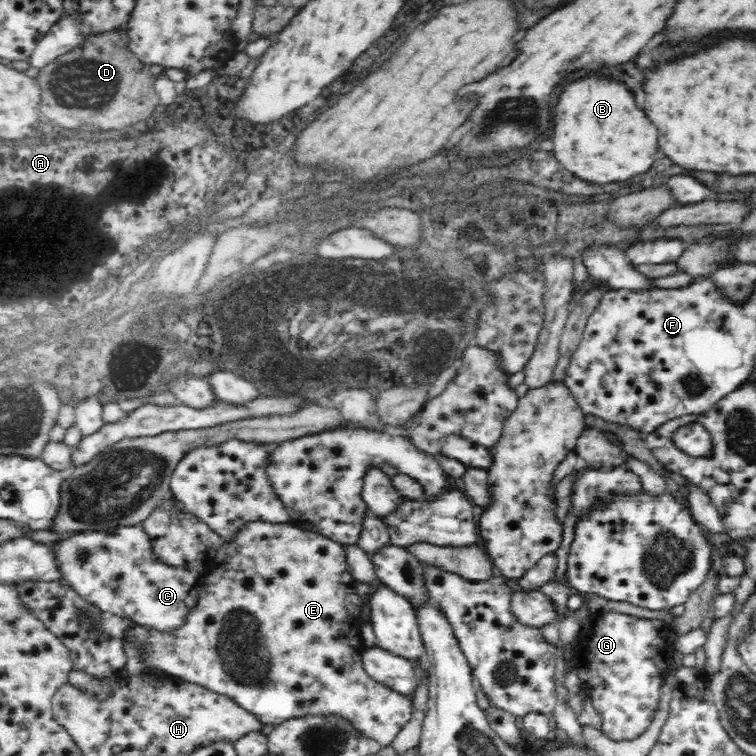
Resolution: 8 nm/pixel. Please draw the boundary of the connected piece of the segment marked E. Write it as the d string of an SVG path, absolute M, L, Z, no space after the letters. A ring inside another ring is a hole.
M252 522L236 535L234 541L224 542L216 552L214 572L208 578L208 586L203 586L204 594L200 596L198 608L191 612L188 624L183 629L180 629L178 633L162 633L142 627L136 628L133 634L139 640L147 640L151 644L149 660L153 666L162 668L166 674L174 678L181 678L186 682L203 686L210 692L228 697L228 700L247 710L248 713L252 713L262 724L276 726L295 718L338 717L340 720L348 722L358 737L364 737L364 740L374 740L380 746L387 747L394 740L396 734L404 728L404 724L408 724L412 716L413 696L402 694L400 691L392 690L376 682L362 669L360 654L366 646L362 643L358 632L362 618L365 617L365 599L358 594L356 582L357 579L354 578L351 570L348 570L346 546L334 542L322 534L304 530L291 523Z

